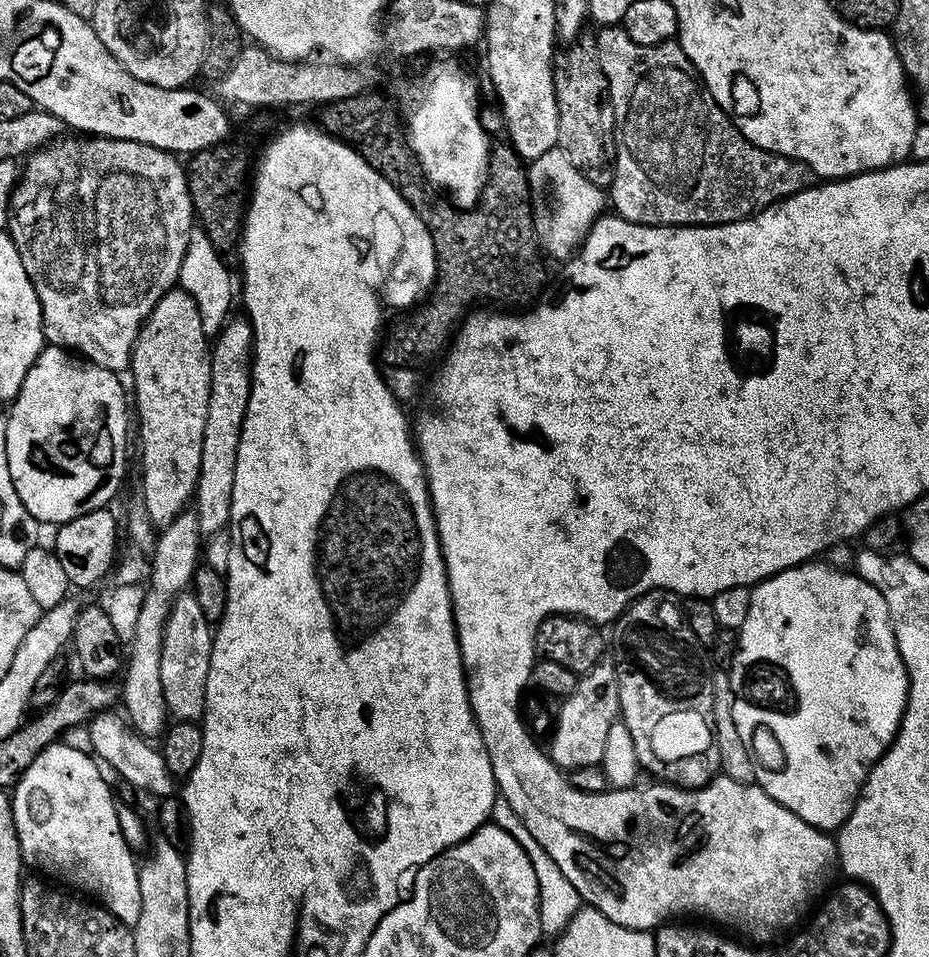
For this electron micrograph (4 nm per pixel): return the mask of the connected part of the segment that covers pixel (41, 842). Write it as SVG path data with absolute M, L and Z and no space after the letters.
M57 742L49 748L43 748L16 780L16 793L13 791L10 796L16 837L25 865L37 864L82 891L93 892L97 896L95 899L114 913L123 924L134 926L142 914L140 869L138 860L132 857L132 852L124 841L125 829L118 826L118 800L112 797L99 767L101 765L91 755L71 749L64 743Z

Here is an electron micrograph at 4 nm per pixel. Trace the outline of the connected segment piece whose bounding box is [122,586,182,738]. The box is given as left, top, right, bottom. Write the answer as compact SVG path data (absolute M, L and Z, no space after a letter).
M170 586L162 592L156 590L144 595L142 611L138 613L138 623L134 628L134 638L130 642L132 653L129 656L127 653L126 656L126 672L128 668L128 674L124 678L122 704L124 700L124 708L128 711L128 714L126 713L127 723L144 738L156 735L159 737L165 731L170 720L162 688L162 646L164 645L164 631L168 615L181 594L181 588Z

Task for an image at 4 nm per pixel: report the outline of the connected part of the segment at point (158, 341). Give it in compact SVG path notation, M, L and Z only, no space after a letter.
M177 286L172 289L171 292L167 292L163 298L158 302L158 306L154 306L154 310L148 316L147 320L144 322L143 328L140 329L140 336L136 339L136 347L132 349L132 363L130 365L130 373L132 372L132 380L136 383L136 400L134 396L134 404L140 407L140 464L144 467L144 504L142 504L143 509L148 514L148 520L157 529L163 530L169 528L169 526L175 522L181 514L193 503L196 494L196 483L200 477L200 467L202 466L202 438L206 434L206 414L208 413L208 407L210 406L210 370L212 369L212 349L210 347L210 338L202 330L202 318L198 314L198 306L194 302L194 298L190 293L185 292L183 288Z

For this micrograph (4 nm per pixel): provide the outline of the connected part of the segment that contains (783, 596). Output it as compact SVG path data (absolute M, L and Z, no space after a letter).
M805 562L787 568L752 588L750 611L738 629L734 655L730 668L744 668L744 664L752 664L760 656L780 660L792 672L796 688L800 688L800 712L787 718L772 716L772 720L764 720L764 724L772 724L776 740L784 744L788 763L757 767L755 783L810 826L839 829L852 812L868 772L880 761L900 729L910 695L908 668L898 650L886 598L855 571L831 568L826 562Z

